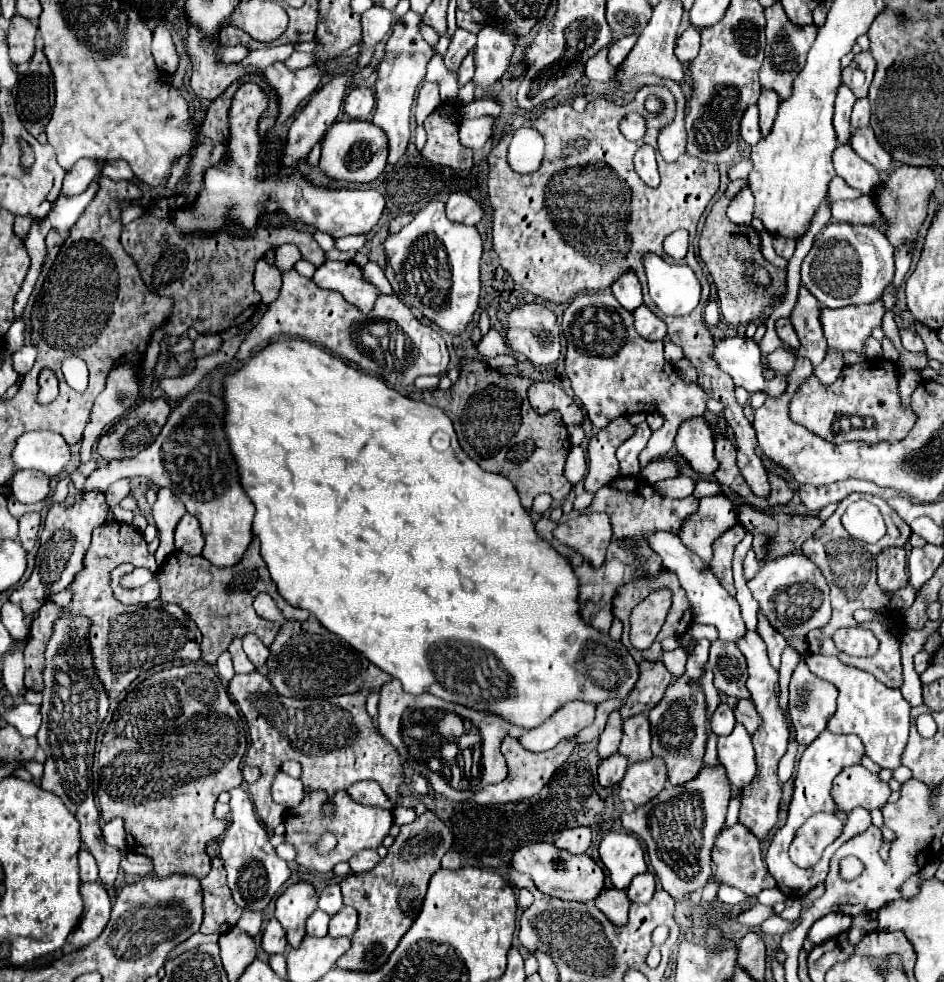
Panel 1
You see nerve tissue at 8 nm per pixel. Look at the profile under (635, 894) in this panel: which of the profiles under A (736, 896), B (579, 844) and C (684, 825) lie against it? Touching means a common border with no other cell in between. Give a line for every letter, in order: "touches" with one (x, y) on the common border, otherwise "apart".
A: apart
B: apart
C: touches (655, 876)

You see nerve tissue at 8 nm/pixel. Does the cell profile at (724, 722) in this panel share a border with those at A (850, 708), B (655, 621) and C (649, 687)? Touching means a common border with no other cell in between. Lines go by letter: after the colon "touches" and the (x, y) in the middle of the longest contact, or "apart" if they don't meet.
A: apart
B: apart
C: apart

